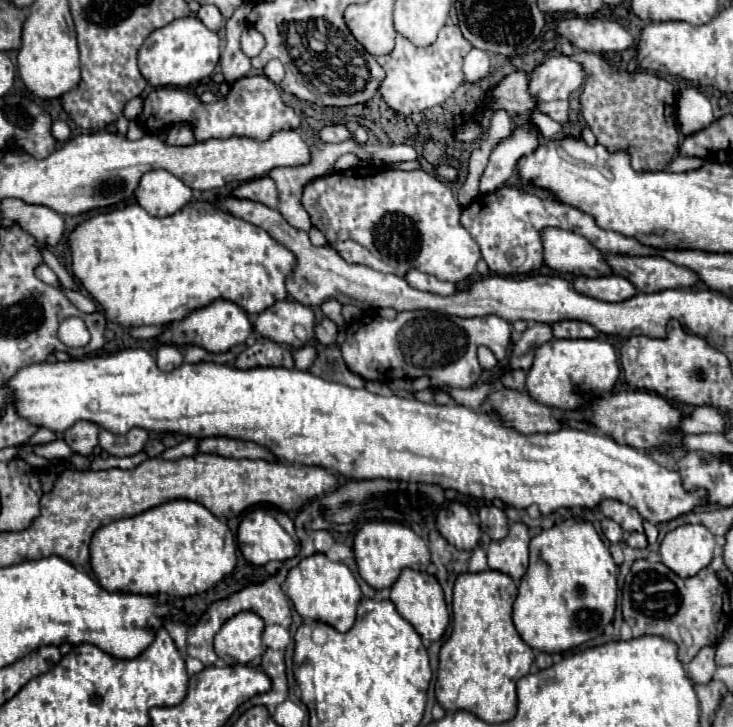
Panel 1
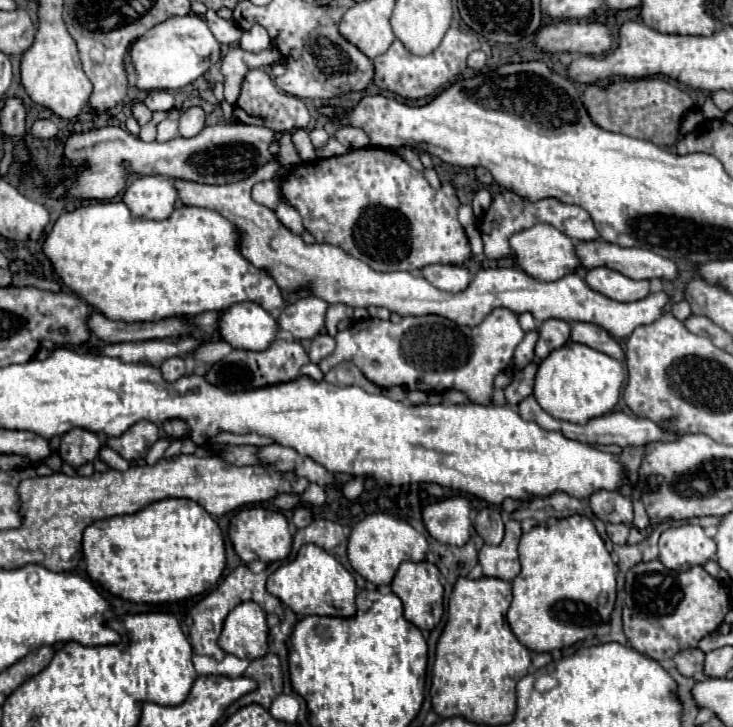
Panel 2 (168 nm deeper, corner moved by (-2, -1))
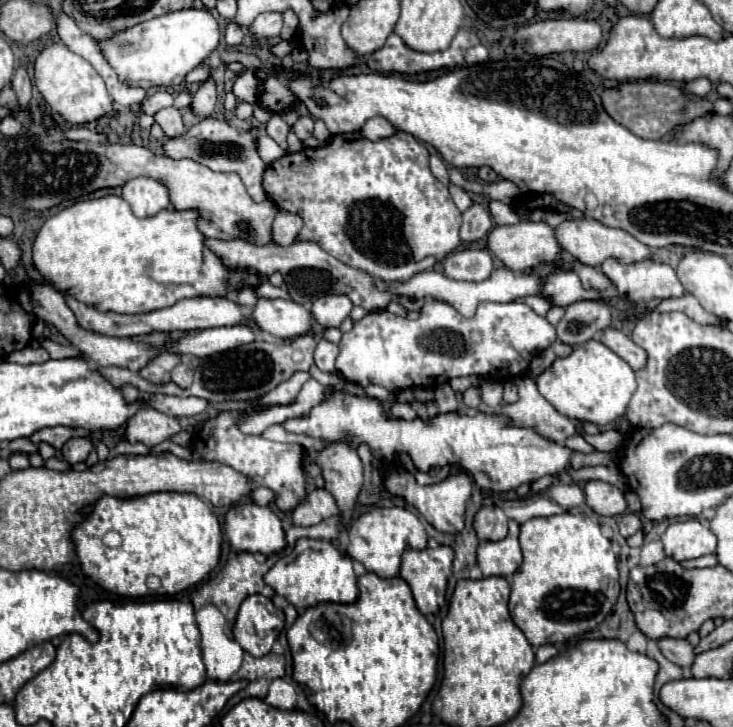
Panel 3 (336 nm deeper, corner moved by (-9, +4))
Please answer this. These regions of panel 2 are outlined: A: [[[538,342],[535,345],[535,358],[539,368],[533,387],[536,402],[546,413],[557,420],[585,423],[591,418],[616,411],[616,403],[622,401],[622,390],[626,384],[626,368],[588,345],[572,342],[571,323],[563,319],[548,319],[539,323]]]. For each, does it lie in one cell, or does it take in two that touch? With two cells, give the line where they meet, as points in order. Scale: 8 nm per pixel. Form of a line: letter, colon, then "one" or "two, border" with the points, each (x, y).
A: two, border (571, 340), (552, 350), (539, 361)

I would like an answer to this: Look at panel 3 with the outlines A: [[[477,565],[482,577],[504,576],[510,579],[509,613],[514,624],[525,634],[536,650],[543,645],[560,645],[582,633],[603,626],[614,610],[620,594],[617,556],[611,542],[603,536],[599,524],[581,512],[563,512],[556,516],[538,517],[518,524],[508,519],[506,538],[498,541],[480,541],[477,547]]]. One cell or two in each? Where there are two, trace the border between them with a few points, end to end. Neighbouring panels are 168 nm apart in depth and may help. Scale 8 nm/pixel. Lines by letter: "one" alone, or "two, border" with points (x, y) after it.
A: two, border (520, 524), (518, 542), (521, 551), (521, 562), (510, 578)

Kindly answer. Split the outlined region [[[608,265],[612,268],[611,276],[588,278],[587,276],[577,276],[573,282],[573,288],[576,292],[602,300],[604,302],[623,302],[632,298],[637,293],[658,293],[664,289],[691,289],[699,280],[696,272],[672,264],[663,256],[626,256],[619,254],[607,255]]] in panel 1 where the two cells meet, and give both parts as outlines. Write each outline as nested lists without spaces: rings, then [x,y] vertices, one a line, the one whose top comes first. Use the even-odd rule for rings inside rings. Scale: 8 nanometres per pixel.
[[[607,255],[613,273],[635,286],[637,293],[658,293],[664,289],[691,289],[699,280],[696,272],[672,264],[663,256]]]
[[[616,273],[596,278],[577,276],[572,285],[583,296],[610,303],[623,302],[637,294],[635,286]]]

